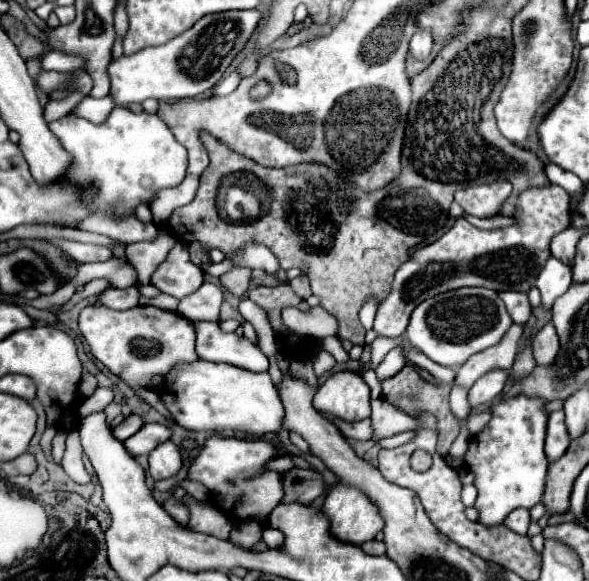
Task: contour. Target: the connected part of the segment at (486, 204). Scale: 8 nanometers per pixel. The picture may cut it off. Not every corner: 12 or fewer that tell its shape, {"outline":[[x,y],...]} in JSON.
{"outline":[[507,180],[455,192],[455,202],[487,218],[511,194]]}

